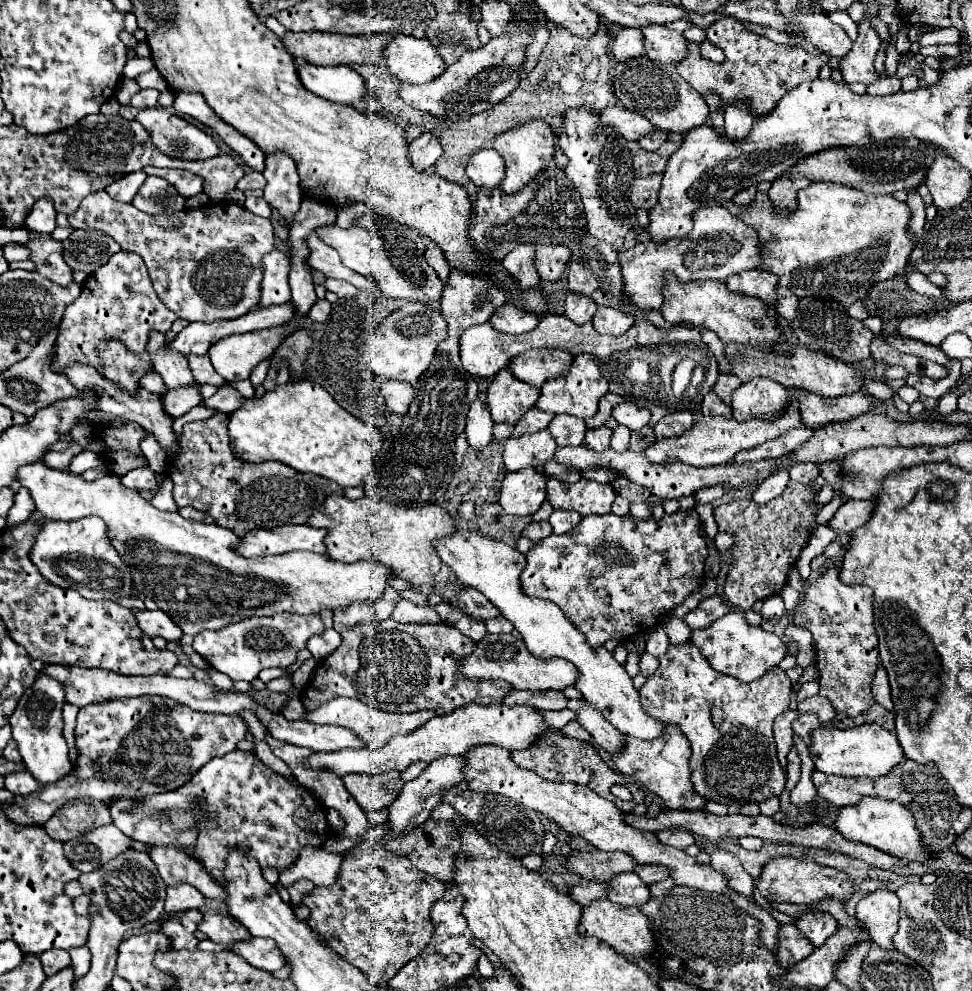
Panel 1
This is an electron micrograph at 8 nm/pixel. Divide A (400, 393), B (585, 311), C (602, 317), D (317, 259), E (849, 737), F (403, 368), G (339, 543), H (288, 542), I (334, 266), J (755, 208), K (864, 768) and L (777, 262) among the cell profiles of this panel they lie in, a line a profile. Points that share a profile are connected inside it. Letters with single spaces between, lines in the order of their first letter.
A
B
C
D I
E K
F
G
H
J L

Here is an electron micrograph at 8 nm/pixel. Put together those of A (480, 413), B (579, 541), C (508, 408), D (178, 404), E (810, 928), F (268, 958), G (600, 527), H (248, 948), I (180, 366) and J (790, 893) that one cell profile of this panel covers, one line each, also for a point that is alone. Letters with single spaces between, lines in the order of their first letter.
A
B G
C
D
E
F H
I
J

